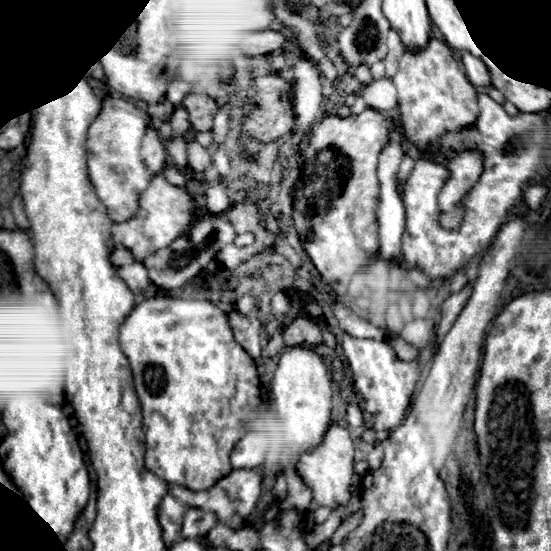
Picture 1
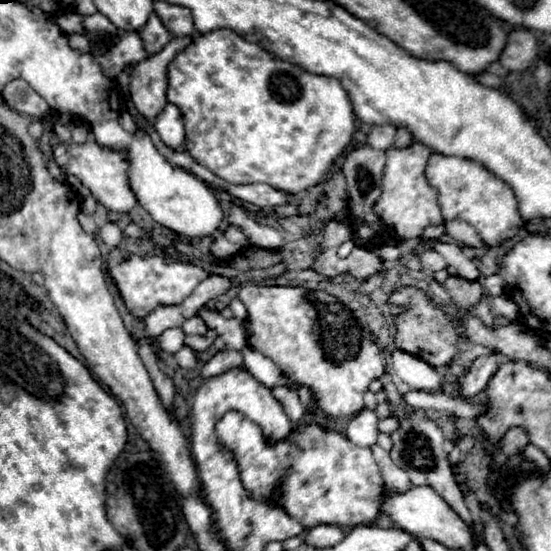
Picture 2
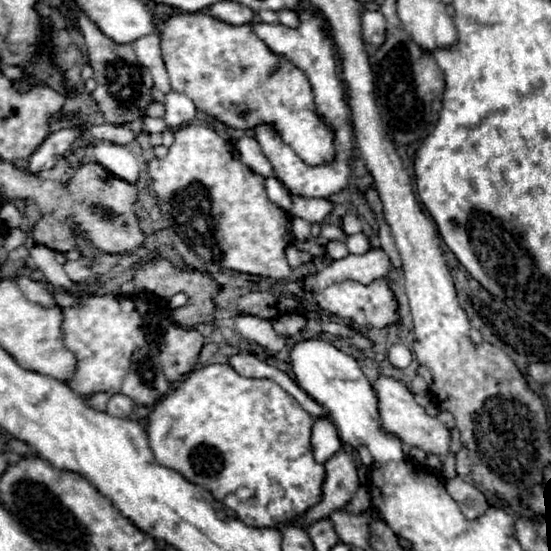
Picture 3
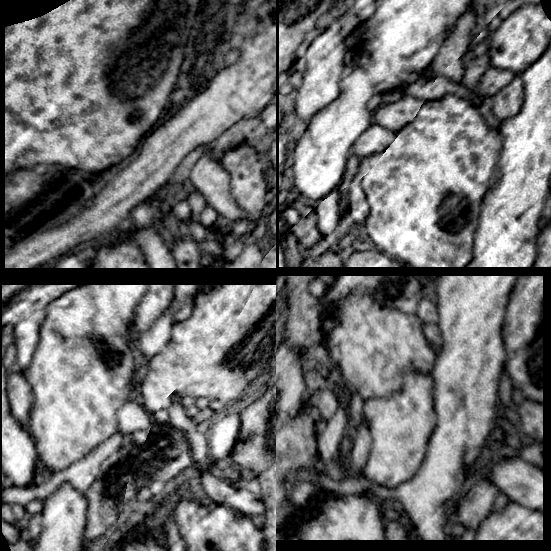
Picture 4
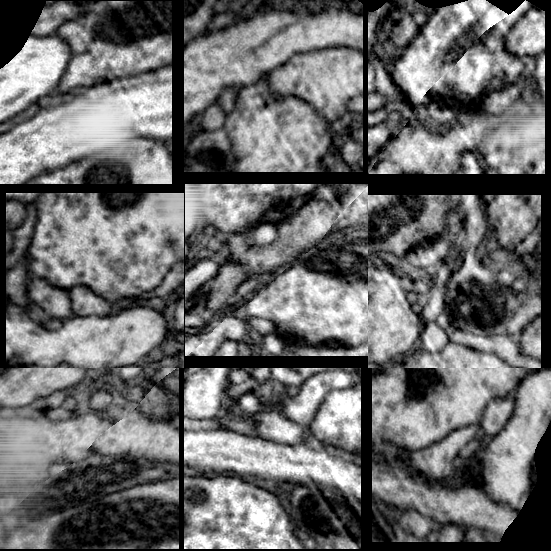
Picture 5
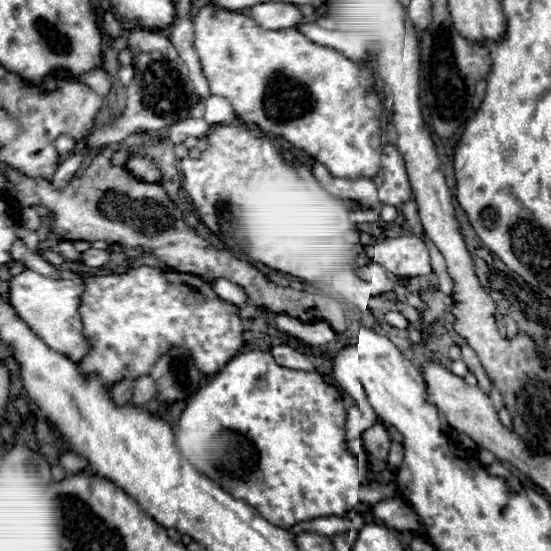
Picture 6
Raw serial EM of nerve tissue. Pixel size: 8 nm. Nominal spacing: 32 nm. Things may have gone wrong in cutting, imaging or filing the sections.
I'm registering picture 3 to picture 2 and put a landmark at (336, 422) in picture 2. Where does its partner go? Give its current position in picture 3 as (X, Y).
(203, 120)

